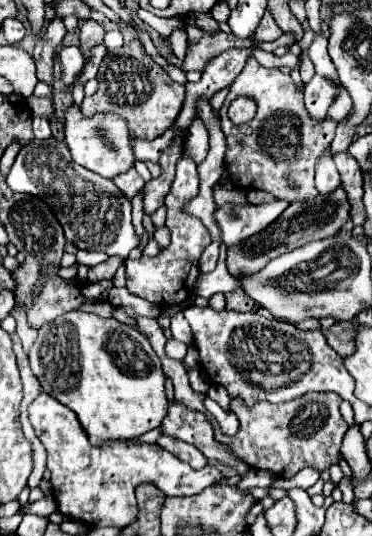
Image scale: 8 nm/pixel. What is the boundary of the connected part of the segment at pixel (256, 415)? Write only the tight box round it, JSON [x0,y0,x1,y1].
[215,392,347,478]

